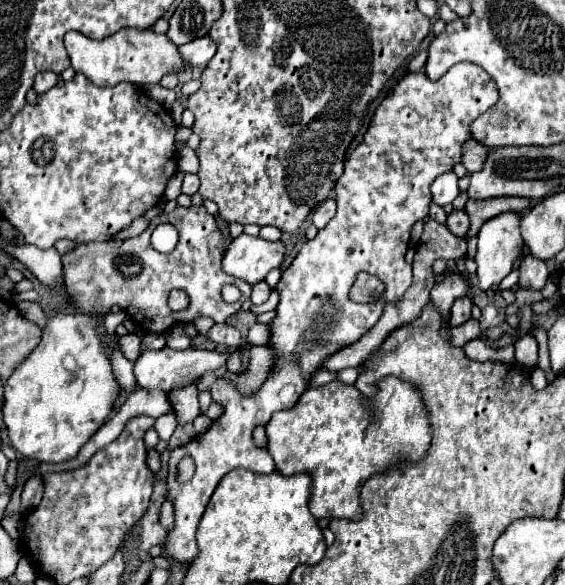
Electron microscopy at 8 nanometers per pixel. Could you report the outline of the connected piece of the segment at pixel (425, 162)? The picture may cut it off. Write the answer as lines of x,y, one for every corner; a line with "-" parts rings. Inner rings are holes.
459,63
447,71
447,77
441,77
435,83
425,79
423,73
409,73
397,83
393,93
385,97
383,103
377,107
363,141
345,161
345,171
335,185
335,199
337,199
335,217
327,223
327,227
319,229
315,239
307,241
301,247
301,251
297,253
289,269
283,271
281,281
275,287
281,297
277,305
277,317
269,325
271,327
269,345
273,345
277,351
275,371
267,377
263,387
249,397
237,393
233,383
217,379
215,385
211,387
211,397
213,401
223,405
223,415
217,421
213,421
213,425
203,435
195,437
195,441
183,447
177,447
171,453
167,497
173,499
175,503
175,529
169,531
165,549
169,551
173,559
191,563
193,557
197,555
195,531
219,479
223,479
233,469
249,469
253,473
263,473
263,475
275,471
273,457
269,455
269,451
265,447
255,445
251,437
253,427
265,425
271,419
271,415
279,411
279,405
295,405
301,393
307,389
307,381
311,373
315,373
315,365
319,365
319,361
325,361
335,349
355,343
363,333
367,333
379,321
383,307
387,303
399,301
399,297
403,297
403,293
409,289
411,265
405,261
405,251
407,251
409,231
413,223
421,221
427,215
427,209
431,203
429,185
431,181
435,181
435,177
451,171
451,167
459,163
461,145
463,141
471,137
469,123
481,113
485,113
485,109
495,105
497,99
499,95
497,95
495,83
491,83
489,75
483,69
471,63
-
359,271
367,271
375,275
385,285
385,291
377,301
363,303
363,305
349,301
347,297
349,287
355,281
355,275
-
183,457
191,457
195,463
195,475
187,483
177,481
177,465

